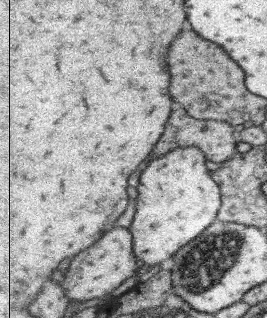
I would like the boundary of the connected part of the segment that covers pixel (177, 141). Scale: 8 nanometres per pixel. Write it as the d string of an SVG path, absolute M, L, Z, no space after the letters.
M179 109L175 111L175 115L171 115L171 123L167 125L167 131L163 135L163 139L159 141L159 147L155 147L157 158L165 156L175 148L185 148L185 146L197 146L207 154L207 159L223 163L229 161L237 154L238 135L235 134L235 127L225 120L200 120L189 115L187 109Z

